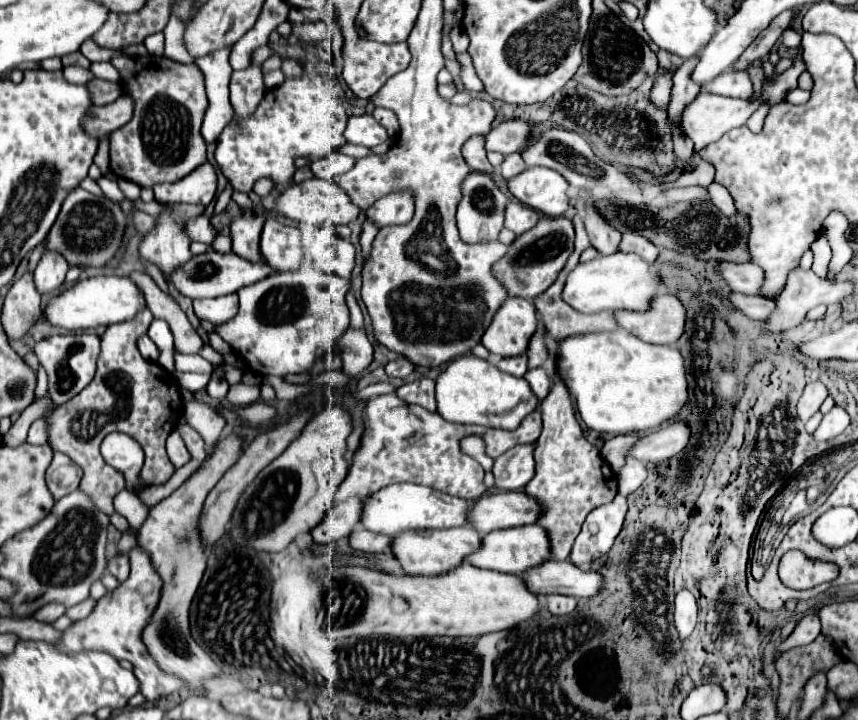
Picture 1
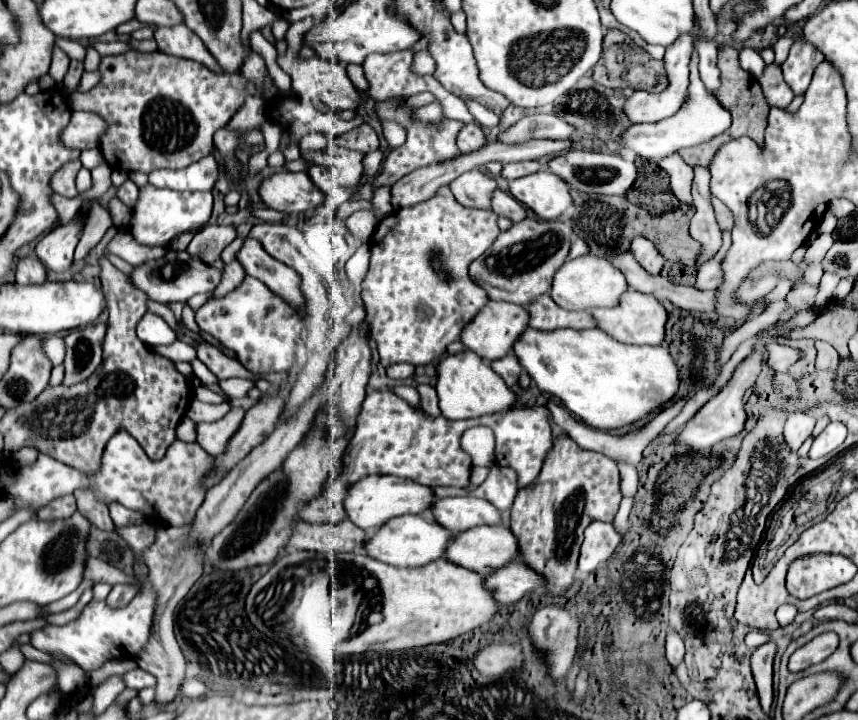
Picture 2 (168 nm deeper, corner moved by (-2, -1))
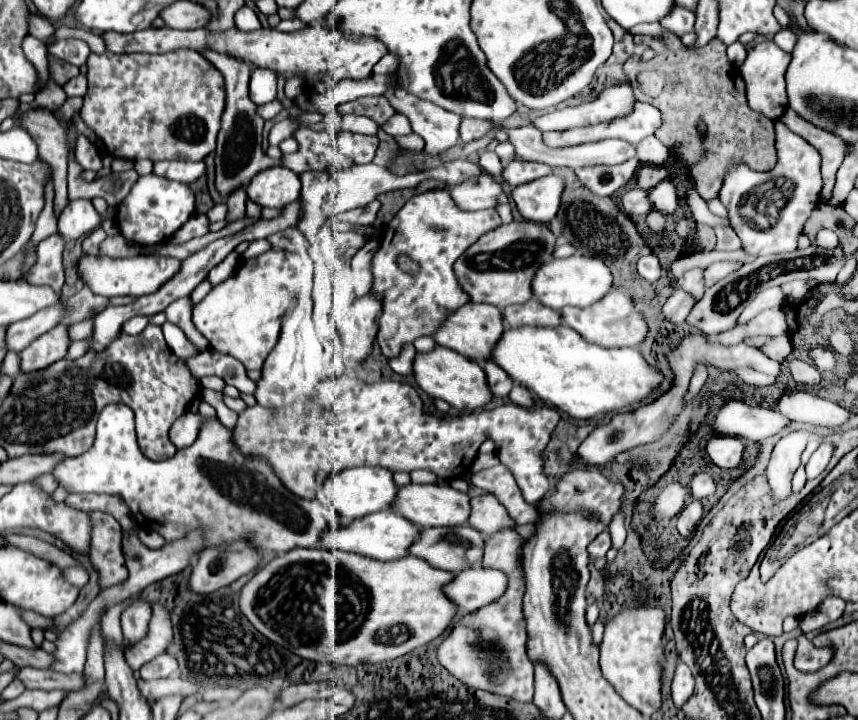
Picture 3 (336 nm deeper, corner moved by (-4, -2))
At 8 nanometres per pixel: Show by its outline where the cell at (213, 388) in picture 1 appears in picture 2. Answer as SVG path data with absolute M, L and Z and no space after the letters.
M196 341L196 355L214 375L218 375L218 379L228 379L228 377L248 379L248 371L244 371L244 367L236 363L236 359L226 357L222 351L218 351L214 345L206 341Z

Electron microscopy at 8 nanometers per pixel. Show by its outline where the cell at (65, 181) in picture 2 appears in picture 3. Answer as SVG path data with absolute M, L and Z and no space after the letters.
M82 134L76 144L76 160L84 170L100 170L102 168L102 160L98 156L96 146Z

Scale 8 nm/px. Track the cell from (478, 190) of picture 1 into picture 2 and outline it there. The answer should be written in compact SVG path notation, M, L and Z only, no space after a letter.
M480 169L466 171L464 175L450 183L450 191L462 205L478 209L490 209L490 195L496 187L498 187L496 181L490 179L488 173L482 173Z

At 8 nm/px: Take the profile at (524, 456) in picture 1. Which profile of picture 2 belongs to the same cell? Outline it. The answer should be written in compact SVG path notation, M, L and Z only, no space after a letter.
M490 467L490 475L486 481L472 491L472 495L486 499L492 503L500 513L512 509L516 497L516 473L510 467Z

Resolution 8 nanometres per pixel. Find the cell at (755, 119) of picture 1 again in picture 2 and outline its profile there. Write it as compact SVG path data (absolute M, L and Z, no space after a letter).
M784 35L784 37L780 37L780 39L772 45L772 49L774 49L774 53L776 53L776 65L782 65L782 63L786 61L792 43L794 43L794 39L788 37L788 35Z

